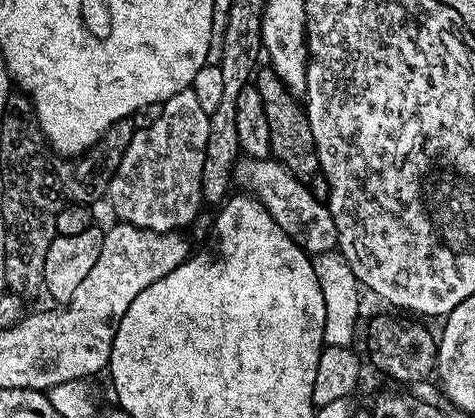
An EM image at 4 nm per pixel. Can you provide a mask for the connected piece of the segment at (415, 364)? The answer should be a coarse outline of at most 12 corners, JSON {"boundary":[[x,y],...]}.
{"boundary":[[403,314],[367,324],[367,356],[396,385],[436,375],[436,333]]}

